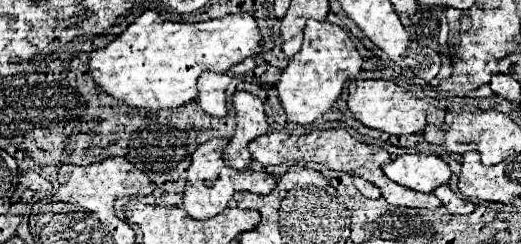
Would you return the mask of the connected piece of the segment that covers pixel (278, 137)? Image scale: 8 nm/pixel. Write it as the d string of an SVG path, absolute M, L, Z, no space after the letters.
M326 129L326 131L314 131L310 135L286 135L282 131L272 131L268 135L256 137L250 145L248 145L252 157L256 161L260 161L262 165L282 165L282 163L296 163L296 161L314 161L320 163L328 169L334 171L344 171L344 173L352 173L358 175L362 179L368 179L370 183L374 183L380 191L382 197L392 203L392 205L406 205L406 207L424 207L424 209L436 209L440 207L440 199L432 193L418 193L418 191L410 191L402 185L396 185L394 181L390 181L382 171L380 171L380 151L386 151L378 145L364 145L360 141L356 141L350 133L346 133L344 129Z

